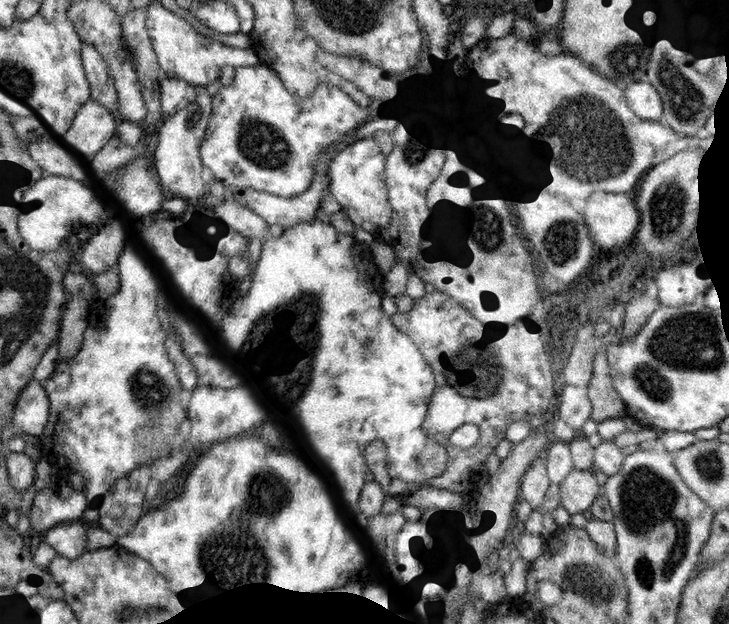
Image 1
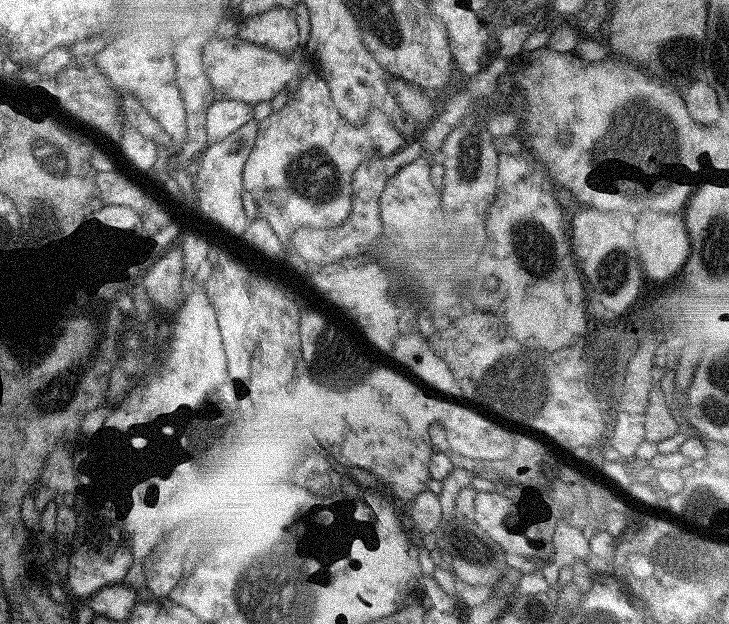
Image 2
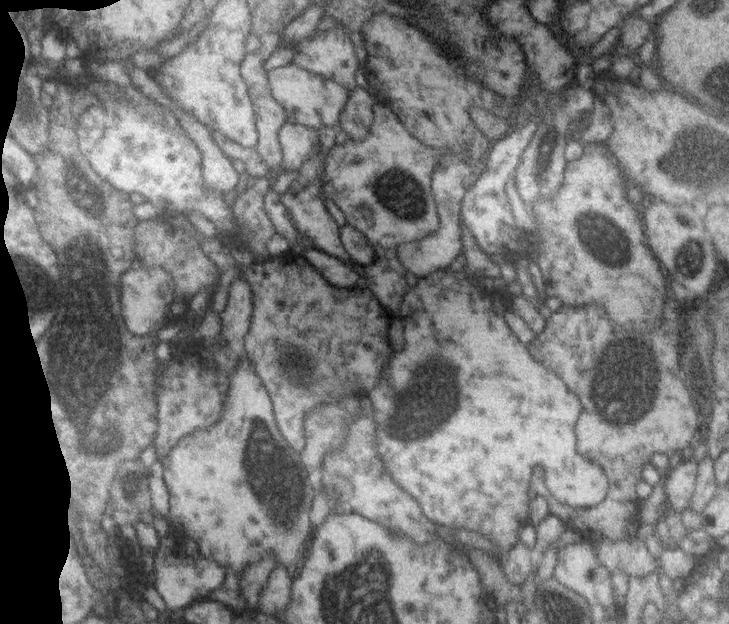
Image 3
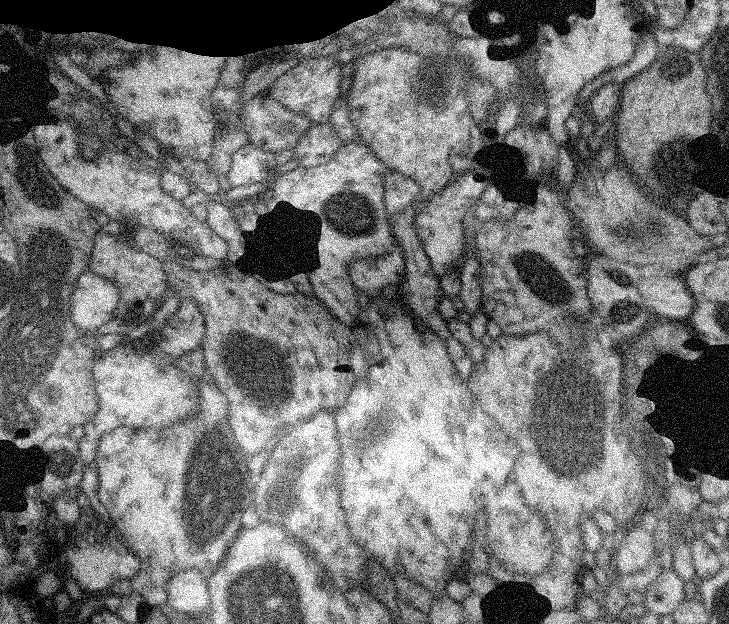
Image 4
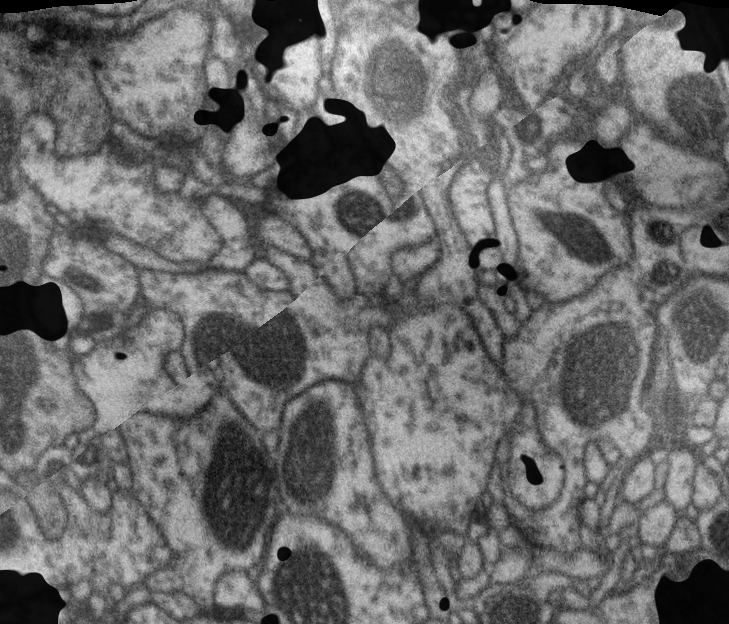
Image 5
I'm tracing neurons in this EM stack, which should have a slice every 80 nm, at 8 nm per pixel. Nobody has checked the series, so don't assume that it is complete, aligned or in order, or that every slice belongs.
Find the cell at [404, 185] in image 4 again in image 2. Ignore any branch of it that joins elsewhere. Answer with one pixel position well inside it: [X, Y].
[356, 238]

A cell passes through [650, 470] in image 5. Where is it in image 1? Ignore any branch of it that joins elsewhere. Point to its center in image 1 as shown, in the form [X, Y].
[533, 485]

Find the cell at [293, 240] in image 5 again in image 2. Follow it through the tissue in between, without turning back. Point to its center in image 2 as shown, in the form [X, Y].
[262, 239]

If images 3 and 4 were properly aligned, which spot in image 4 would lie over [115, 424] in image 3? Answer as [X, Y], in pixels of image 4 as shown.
[52, 403]

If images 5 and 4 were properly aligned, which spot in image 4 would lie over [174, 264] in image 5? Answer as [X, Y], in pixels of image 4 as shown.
[190, 264]

